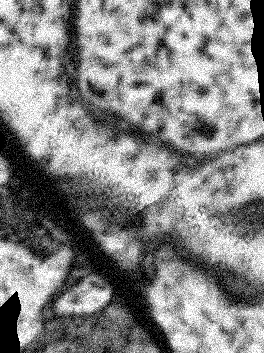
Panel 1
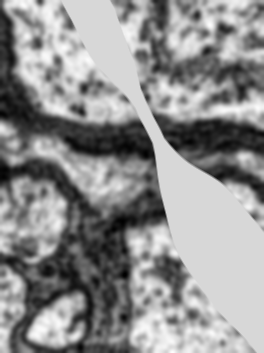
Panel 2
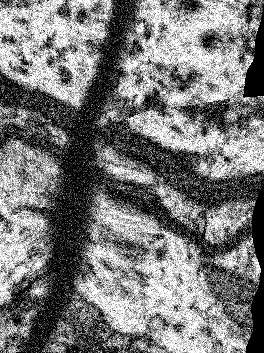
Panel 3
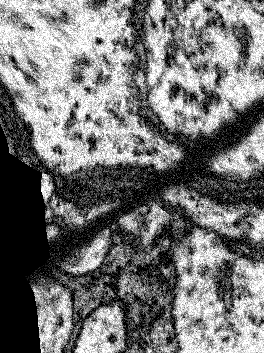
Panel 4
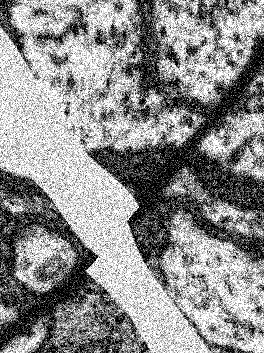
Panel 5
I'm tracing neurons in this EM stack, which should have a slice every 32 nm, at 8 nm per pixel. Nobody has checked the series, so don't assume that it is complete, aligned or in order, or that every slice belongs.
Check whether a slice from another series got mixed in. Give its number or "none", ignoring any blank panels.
none

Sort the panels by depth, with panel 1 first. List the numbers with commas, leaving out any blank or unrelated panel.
1, 5, 3, 4, 2

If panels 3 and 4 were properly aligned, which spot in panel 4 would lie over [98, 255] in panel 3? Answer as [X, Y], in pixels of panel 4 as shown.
[213, 310]

